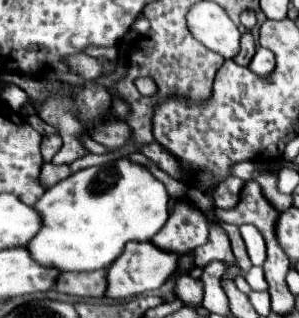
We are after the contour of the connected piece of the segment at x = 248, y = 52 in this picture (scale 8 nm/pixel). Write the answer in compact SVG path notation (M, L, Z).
M247 31L247 33L243 33L243 35L241 35L241 47L239 47L239 55L235 55L235 59L233 59L233 61L235 61L237 65L247 67L253 55L255 55L255 39L253 39L253 35Z

